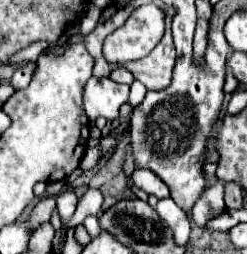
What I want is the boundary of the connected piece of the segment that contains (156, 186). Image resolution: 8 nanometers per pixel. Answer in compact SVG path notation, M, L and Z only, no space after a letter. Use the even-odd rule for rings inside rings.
M136 168L134 174L132 174L132 180L138 188L142 188L146 194L154 194L158 198L168 198L170 192L168 192L168 186L152 172L152 170L146 170L146 168Z

